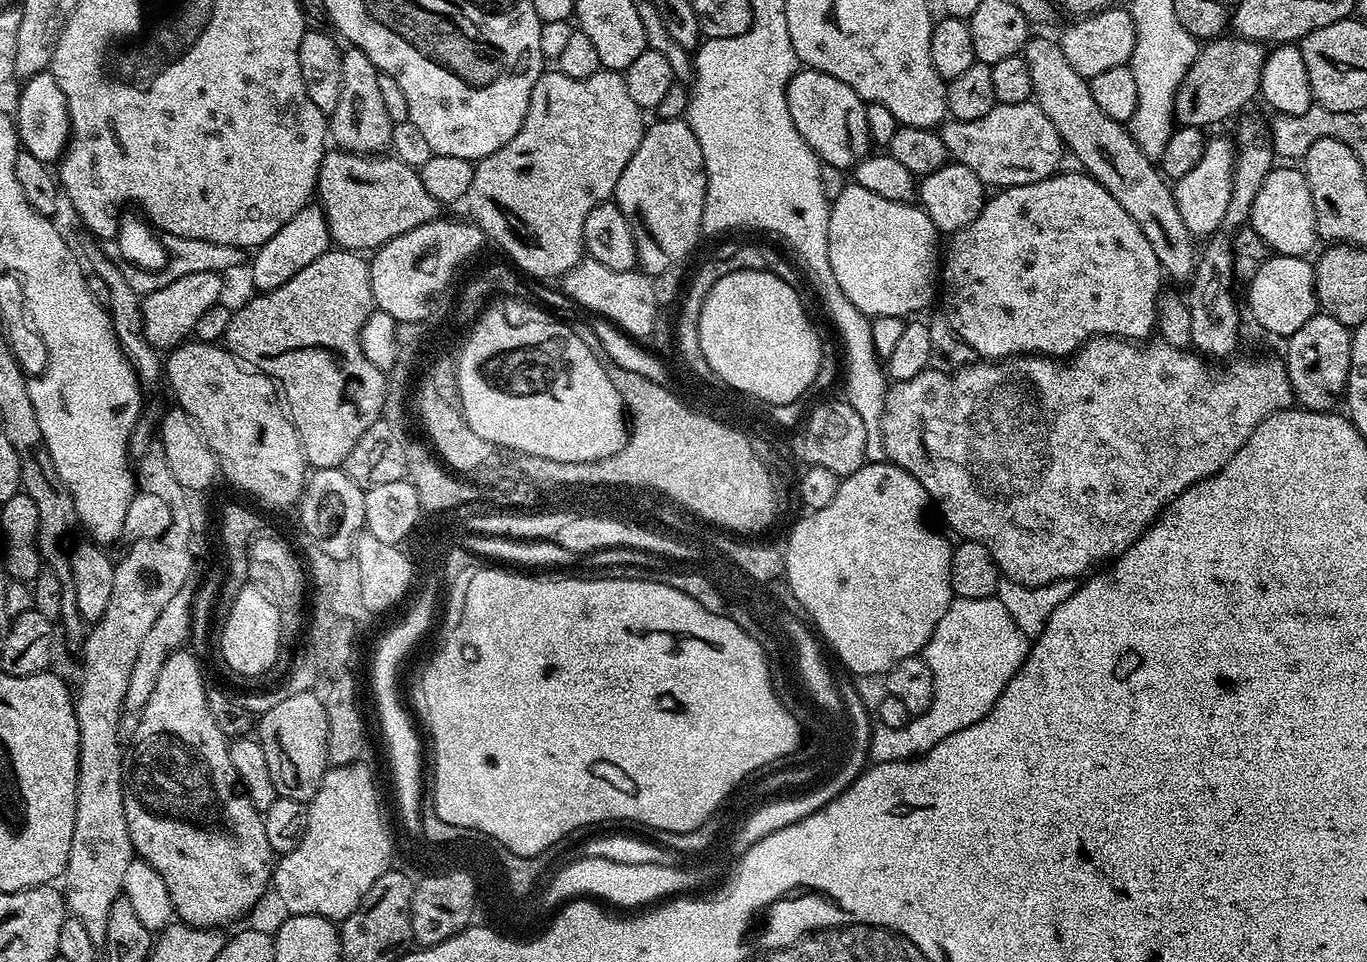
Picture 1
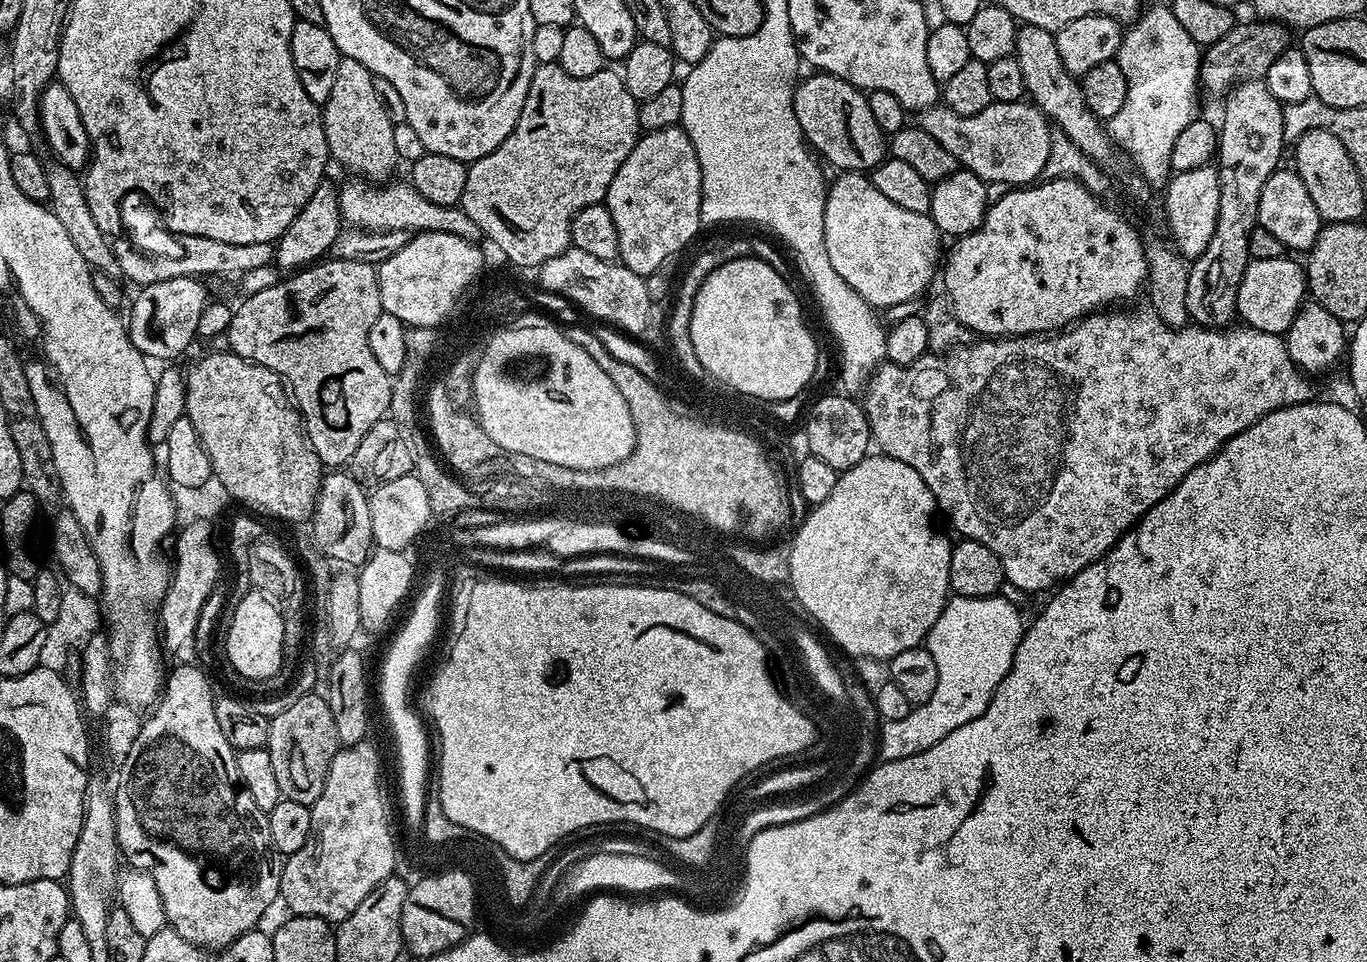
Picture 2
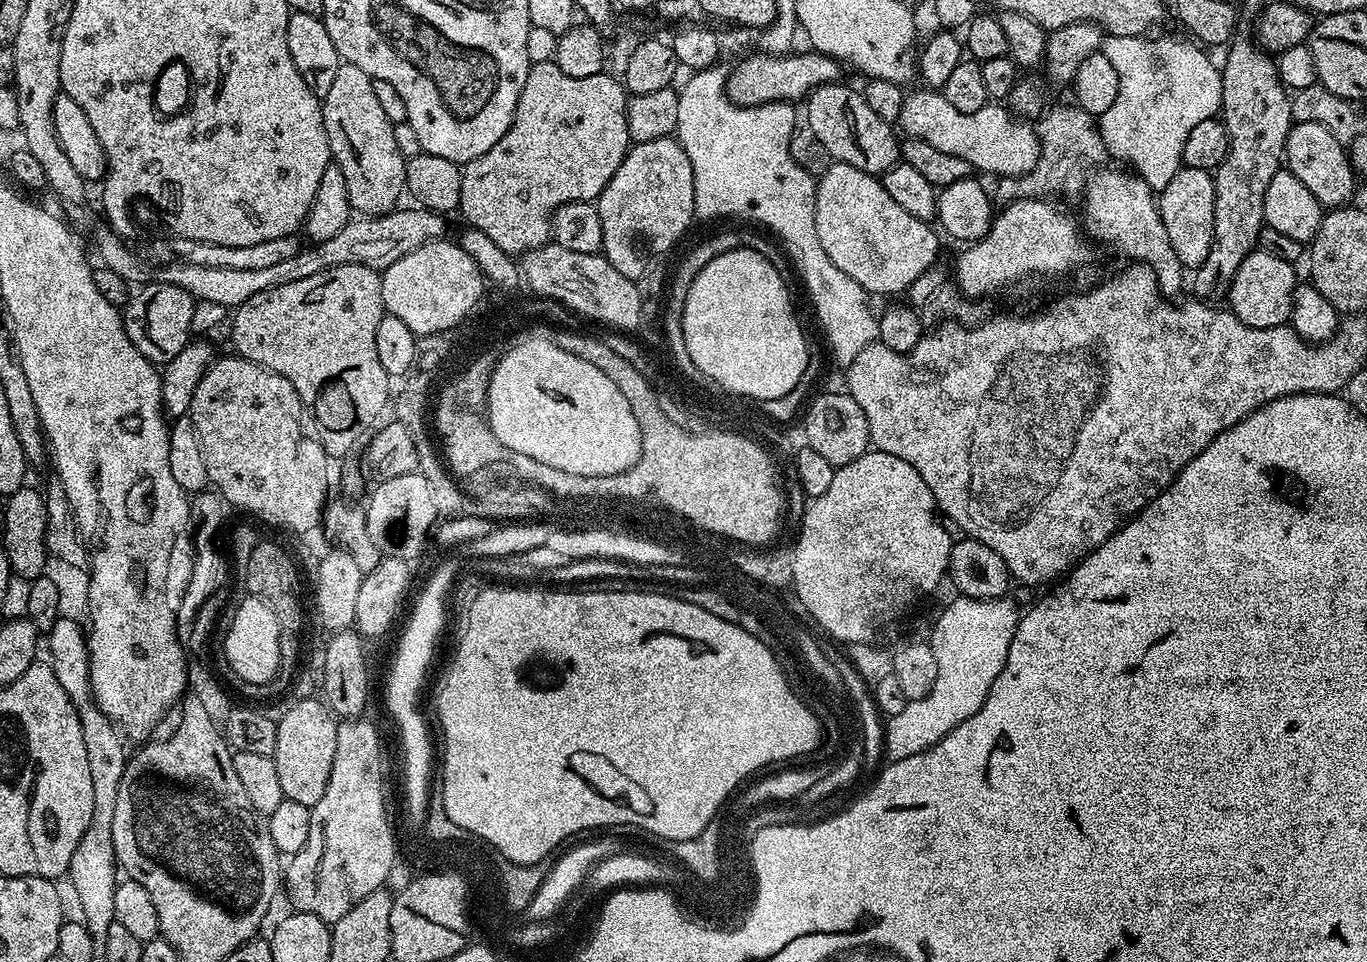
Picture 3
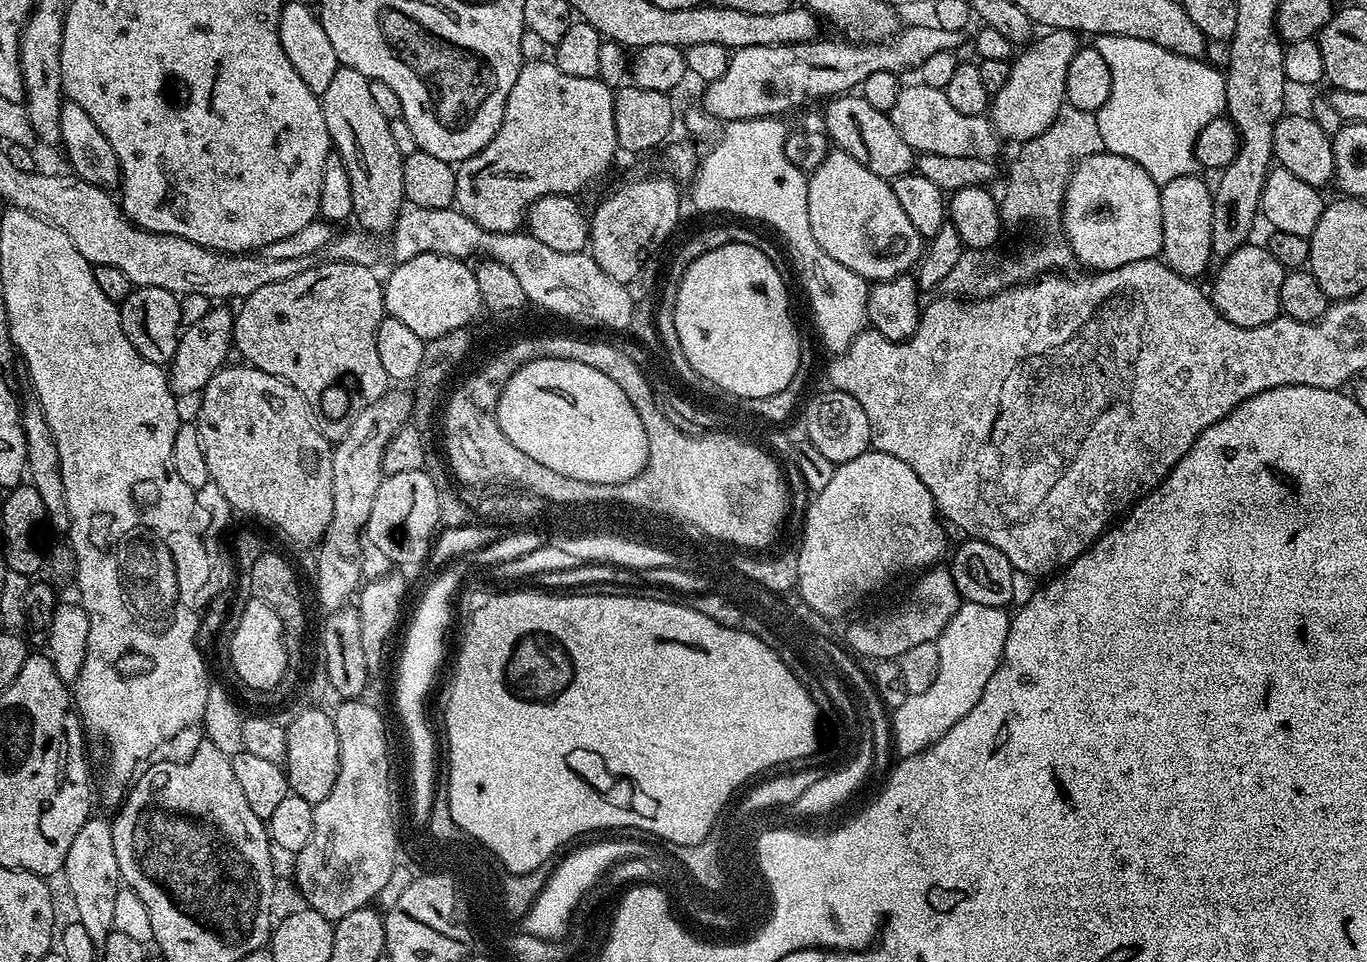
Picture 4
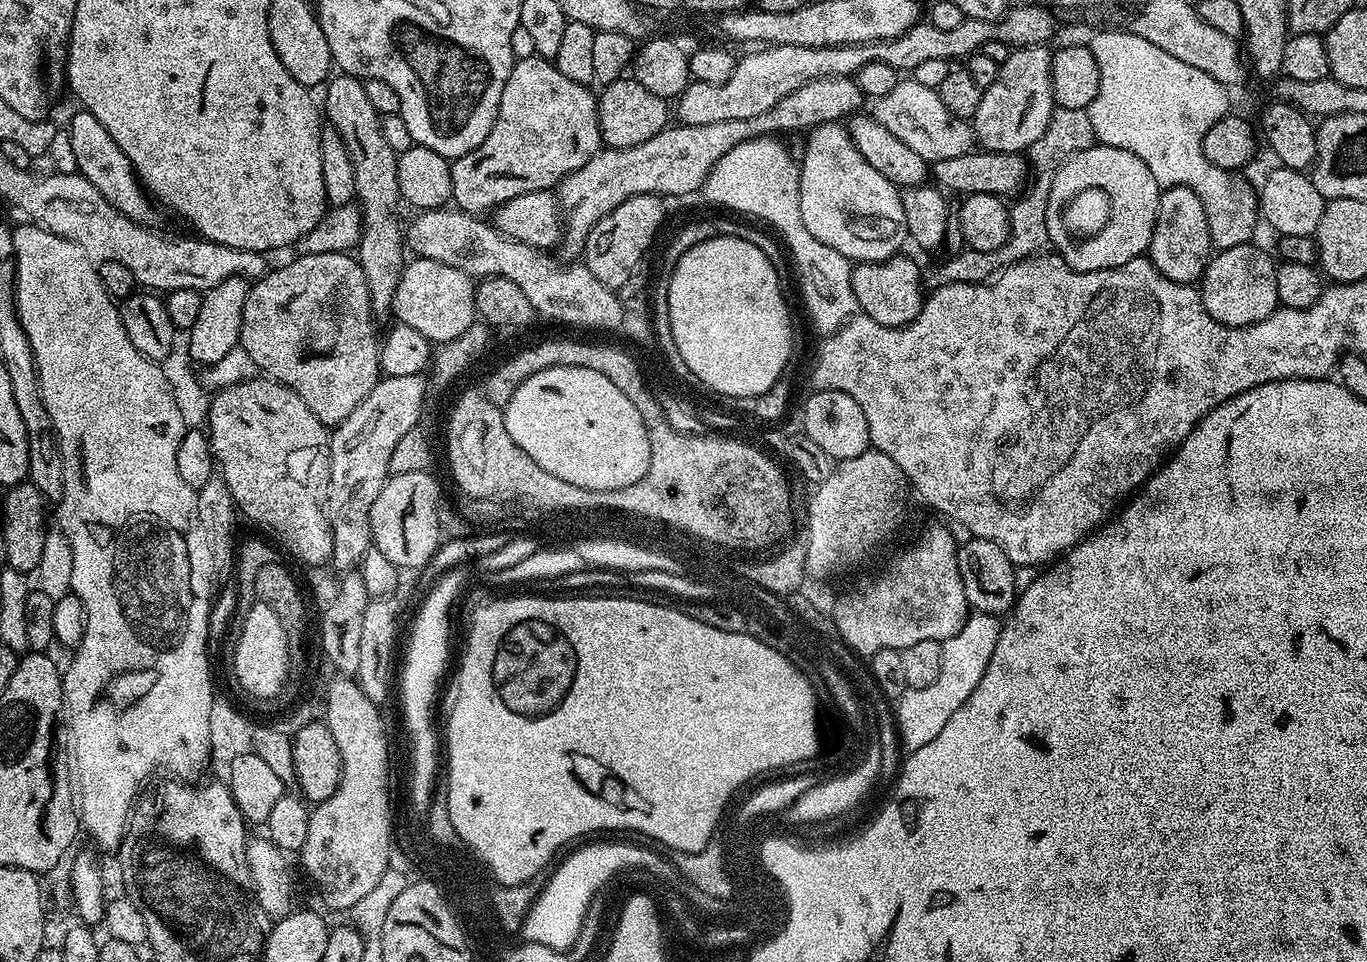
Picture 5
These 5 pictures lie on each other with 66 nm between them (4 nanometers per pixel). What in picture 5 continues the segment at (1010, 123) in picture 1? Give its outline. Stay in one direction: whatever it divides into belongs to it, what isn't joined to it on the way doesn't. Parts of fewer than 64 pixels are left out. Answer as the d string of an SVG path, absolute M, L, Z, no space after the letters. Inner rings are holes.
M911 78L901 79L899 84L890 90L890 94L879 97L875 101L874 115L894 138L906 142L914 154L924 160L935 162L942 158L958 158L958 154L973 151L974 133L972 125L967 120L952 116L946 110L946 102L942 102L939 91L930 86L922 86Z

